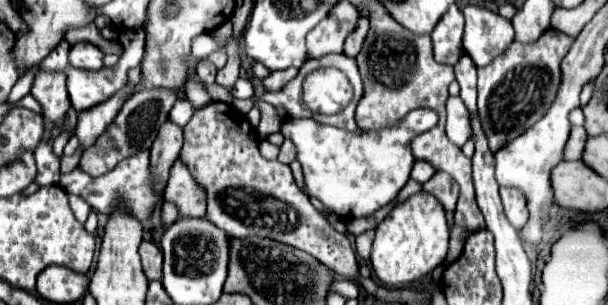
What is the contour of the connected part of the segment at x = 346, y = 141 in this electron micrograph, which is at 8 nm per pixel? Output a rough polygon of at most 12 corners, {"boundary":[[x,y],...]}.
{"boundary":[[434,110],[348,132],[288,118],[308,196],[342,220],[398,196]]}

